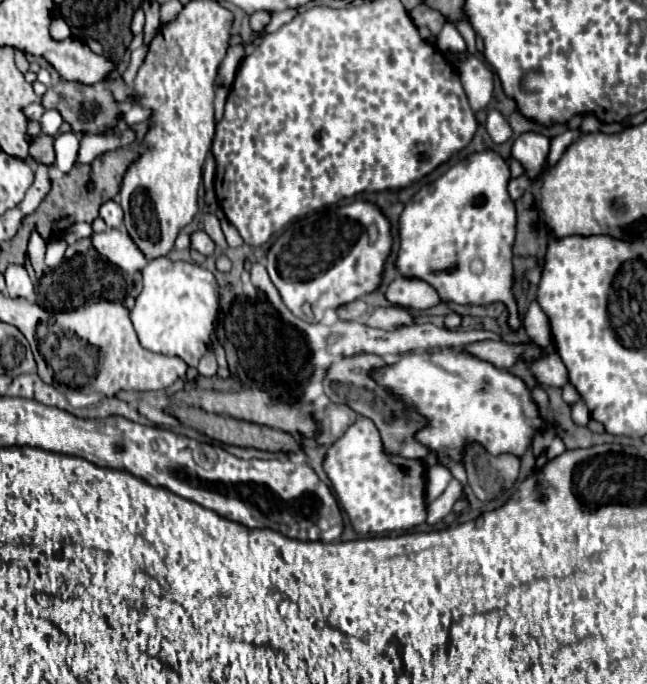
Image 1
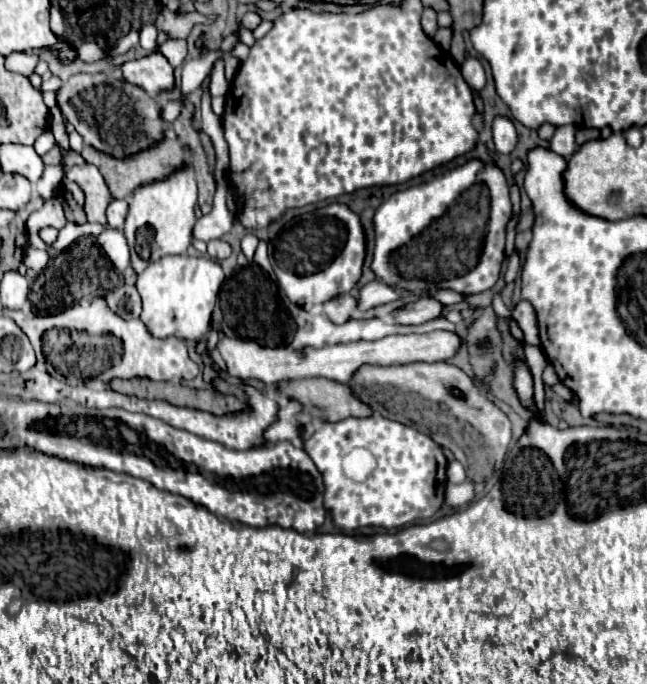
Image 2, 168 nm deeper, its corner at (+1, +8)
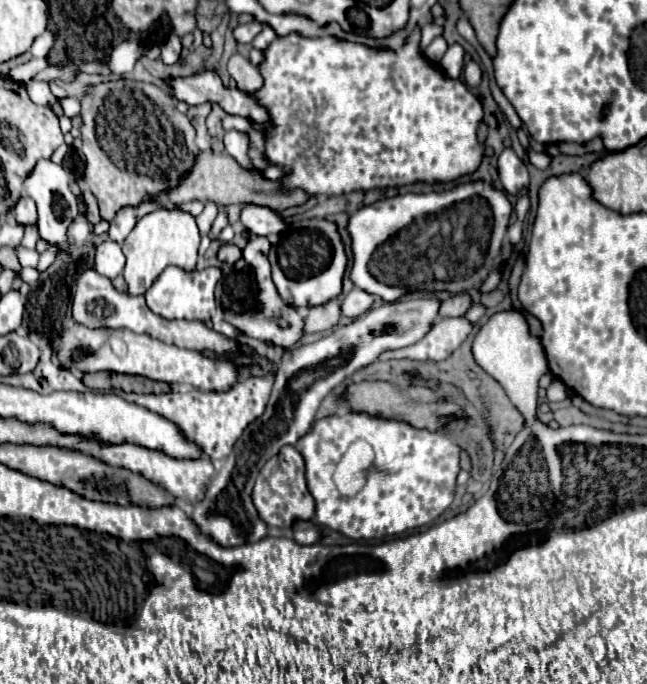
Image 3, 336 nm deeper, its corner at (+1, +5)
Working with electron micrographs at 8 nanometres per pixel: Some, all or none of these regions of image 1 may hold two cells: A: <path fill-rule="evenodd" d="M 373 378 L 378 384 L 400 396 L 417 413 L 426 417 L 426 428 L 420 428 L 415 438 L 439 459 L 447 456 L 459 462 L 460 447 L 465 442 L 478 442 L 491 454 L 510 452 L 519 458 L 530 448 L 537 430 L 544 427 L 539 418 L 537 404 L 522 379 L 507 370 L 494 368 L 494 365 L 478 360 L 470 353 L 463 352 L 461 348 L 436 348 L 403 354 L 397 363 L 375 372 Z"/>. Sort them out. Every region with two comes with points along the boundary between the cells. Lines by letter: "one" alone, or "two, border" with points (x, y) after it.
A: one

